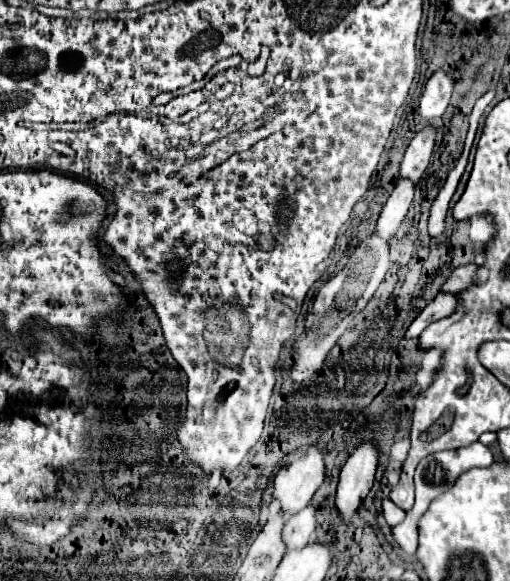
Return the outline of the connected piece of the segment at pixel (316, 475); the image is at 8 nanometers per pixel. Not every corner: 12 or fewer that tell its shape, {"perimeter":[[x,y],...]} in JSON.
{"perimeter":[[310,446],[276,474],[284,518],[306,508],[324,482],[324,452]]}

